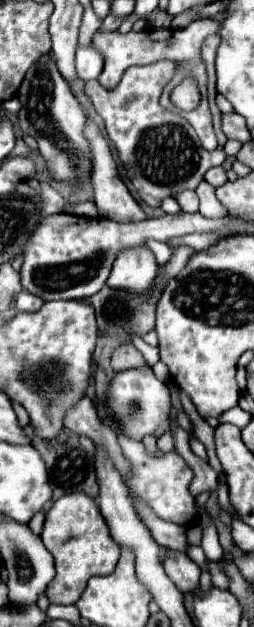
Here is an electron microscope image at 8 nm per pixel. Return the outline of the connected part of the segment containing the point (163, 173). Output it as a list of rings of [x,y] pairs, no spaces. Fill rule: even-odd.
[[[211,34],[205,38],[201,48],[201,60],[207,66],[207,90],[209,90],[209,108],[213,114],[213,128],[219,138],[219,146],[213,152],[205,148],[197,148],[191,138],[187,136],[187,124],[177,114],[165,110],[159,104],[161,92],[165,84],[173,78],[173,74],[181,68],[177,62],[161,60],[149,66],[133,66],[129,68],[121,82],[113,90],[105,90],[97,80],[85,82],[85,94],[89,96],[91,104],[95,106],[97,114],[105,122],[105,130],[109,140],[115,144],[121,164],[127,170],[127,178],[139,192],[141,200],[153,208],[161,206],[161,200],[175,196],[183,190],[195,190],[197,184],[203,180],[205,172],[213,166],[221,166],[225,162],[223,146],[227,142],[221,130],[221,112],[215,104],[215,50],[219,46],[219,36]]]

